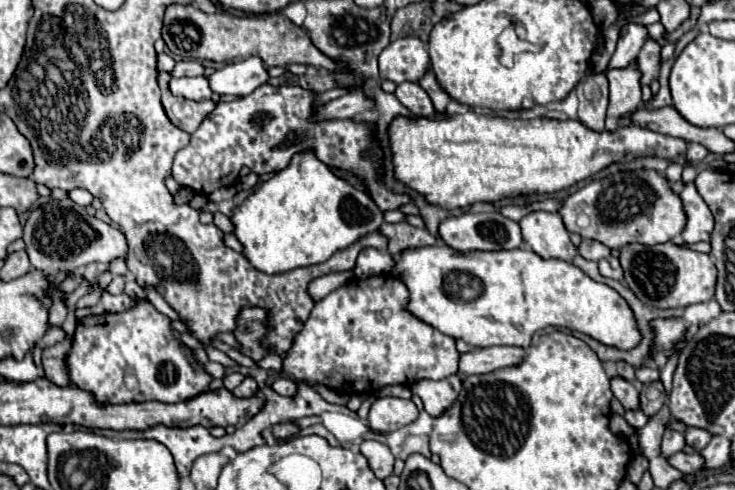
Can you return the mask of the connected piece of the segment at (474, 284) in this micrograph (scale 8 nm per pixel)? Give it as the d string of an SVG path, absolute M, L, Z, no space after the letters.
M449 245L421 247L403 251L401 261L397 261L395 273L405 281L411 293L411 313L421 321L433 325L441 333L463 339L471 347L495 347L495 345L517 345L529 347L531 337L545 327L565 327L571 331L585 333L595 341L617 347L621 351L629 351L637 347L643 339L637 319L627 305L627 301L609 285L597 283L587 277L573 263L559 259L541 259L537 253L529 249L513 249L499 253L479 253L469 251L461 253L451 249Z

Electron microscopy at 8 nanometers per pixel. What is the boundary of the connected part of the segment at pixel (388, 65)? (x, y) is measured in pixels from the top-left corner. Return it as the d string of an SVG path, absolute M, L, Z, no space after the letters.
M403 37L389 43L379 55L379 75L393 83L419 83L429 71L429 53L419 37Z

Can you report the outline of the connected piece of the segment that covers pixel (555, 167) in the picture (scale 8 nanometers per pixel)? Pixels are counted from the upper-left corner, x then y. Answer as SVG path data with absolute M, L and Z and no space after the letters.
M465 111L459 115L435 113L433 119L417 121L399 117L391 123L391 147L399 181L423 193L429 203L455 209L513 195L555 193L615 161L639 155L673 159L687 149L687 143L637 125L621 127L613 135L595 133L581 121L507 119Z

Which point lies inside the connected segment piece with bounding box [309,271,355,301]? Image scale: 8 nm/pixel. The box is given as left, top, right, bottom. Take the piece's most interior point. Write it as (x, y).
(320, 287)

